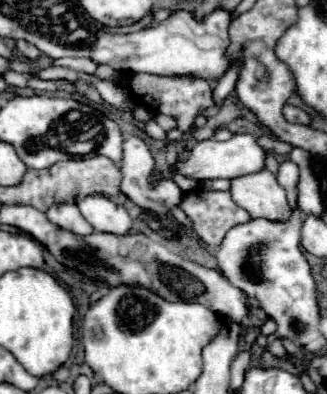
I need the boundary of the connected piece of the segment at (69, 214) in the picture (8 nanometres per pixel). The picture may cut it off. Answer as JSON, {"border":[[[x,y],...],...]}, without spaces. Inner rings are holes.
{"border":[[[64,203],[64,205],[52,205],[48,211],[46,211],[48,219],[66,229],[66,231],[72,231],[76,235],[90,235],[94,229],[90,227],[90,223],[82,217],[82,213],[78,211],[78,207],[74,203]]]}

